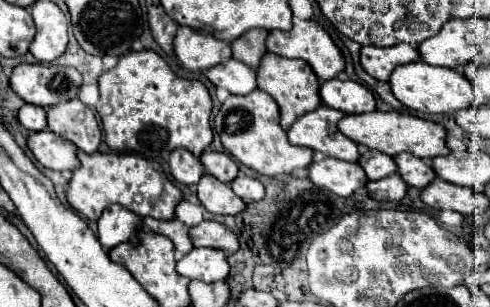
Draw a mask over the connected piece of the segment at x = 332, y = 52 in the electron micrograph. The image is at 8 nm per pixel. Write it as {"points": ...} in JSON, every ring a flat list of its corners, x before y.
{"points":[[293,18,293,28,289,32,271,30,265,44,267,44,267,52,273,52,273,54,285,56,285,58,301,58,301,60,305,60,313,68,315,76,321,78,321,80,337,78,345,68,345,60,343,60,339,48,333,44,329,34,315,20]]}

